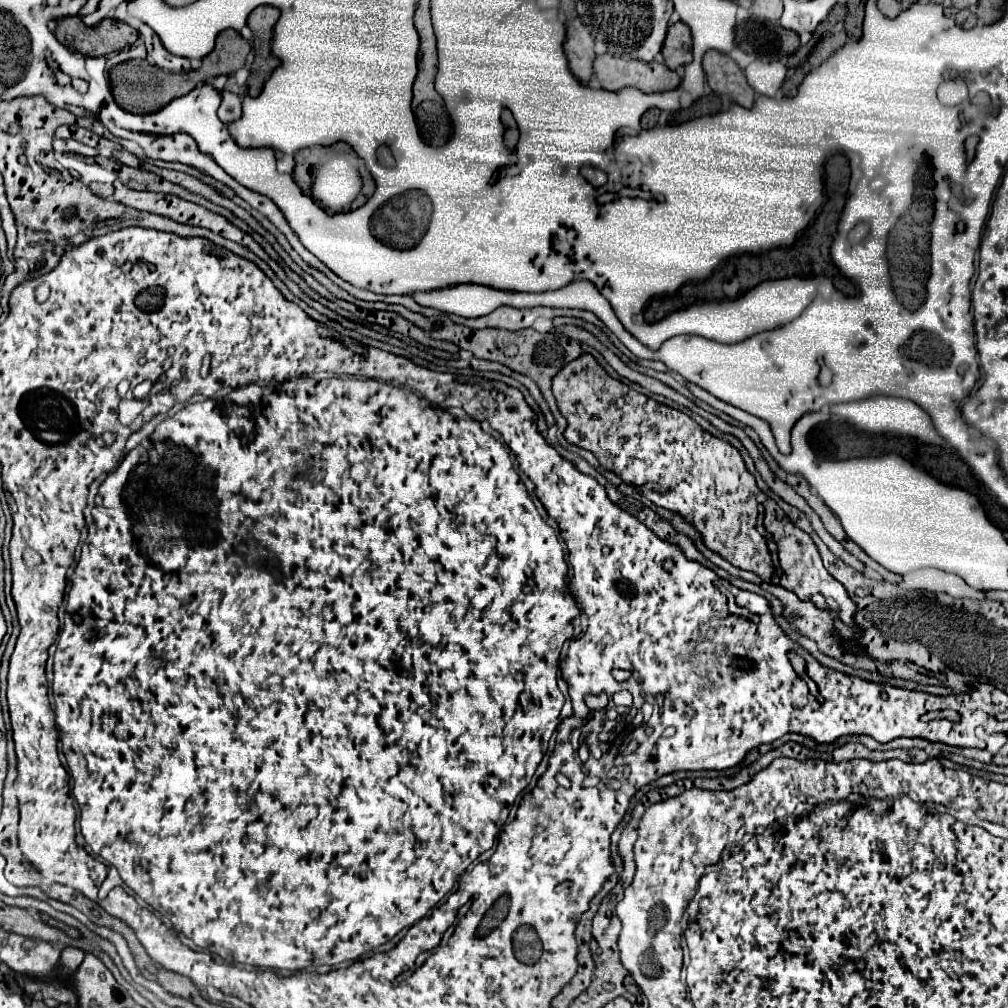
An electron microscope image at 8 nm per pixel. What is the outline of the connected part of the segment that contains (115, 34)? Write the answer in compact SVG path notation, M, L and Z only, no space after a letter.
M64 17L56 25L56 39L86 57L106 57L122 51L138 39L136 29L126 23L104 19L96 27L86 27L80 17Z

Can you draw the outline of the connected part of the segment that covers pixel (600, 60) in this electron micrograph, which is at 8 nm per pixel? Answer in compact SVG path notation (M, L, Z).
M608 53L596 57L594 73L606 91L636 87L642 93L658 93L658 91L672 91L680 85L680 75L662 63L624 61Z

